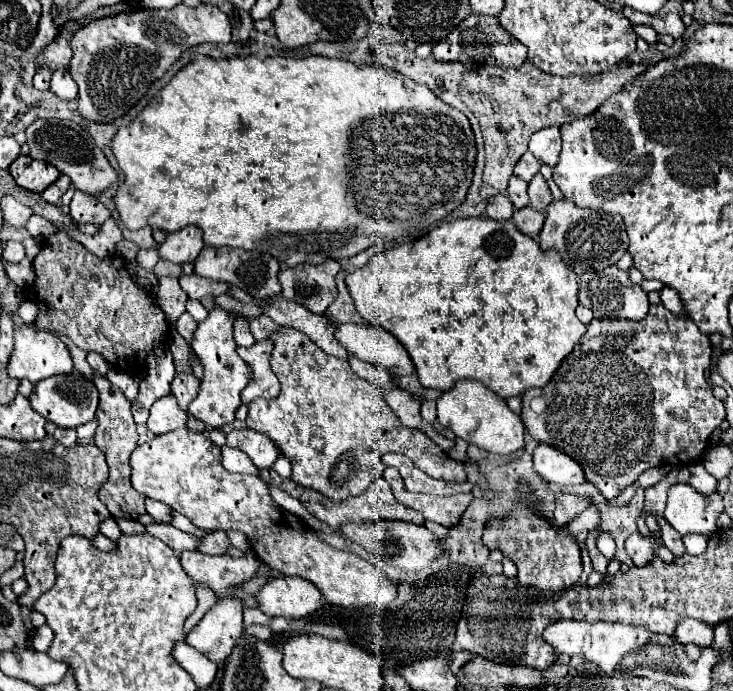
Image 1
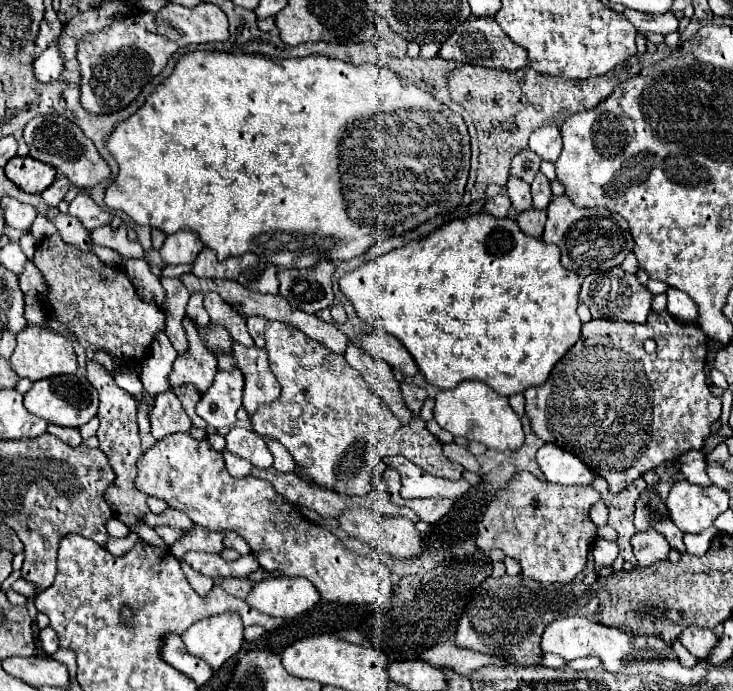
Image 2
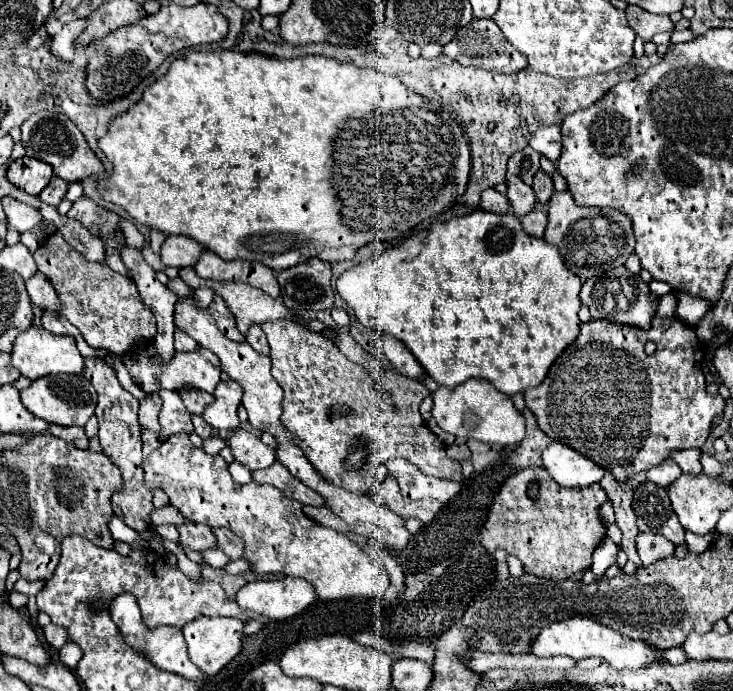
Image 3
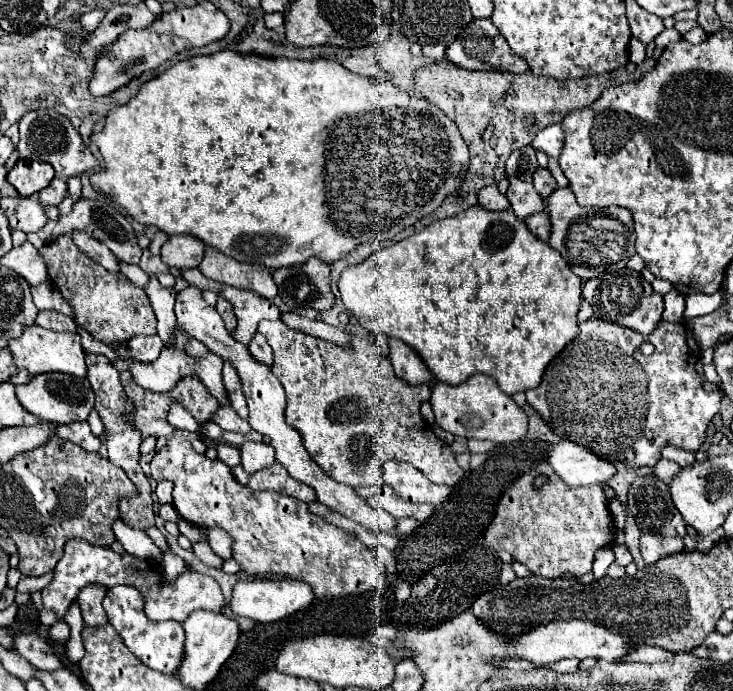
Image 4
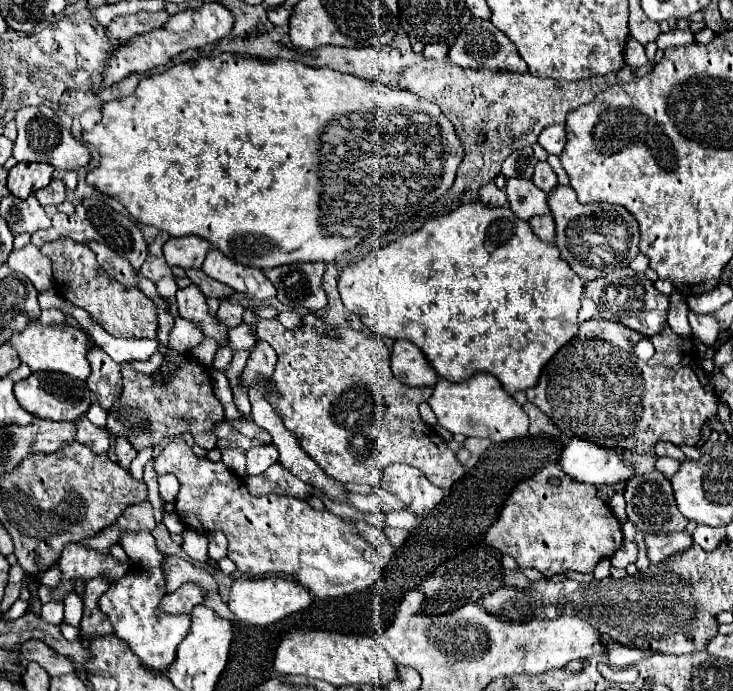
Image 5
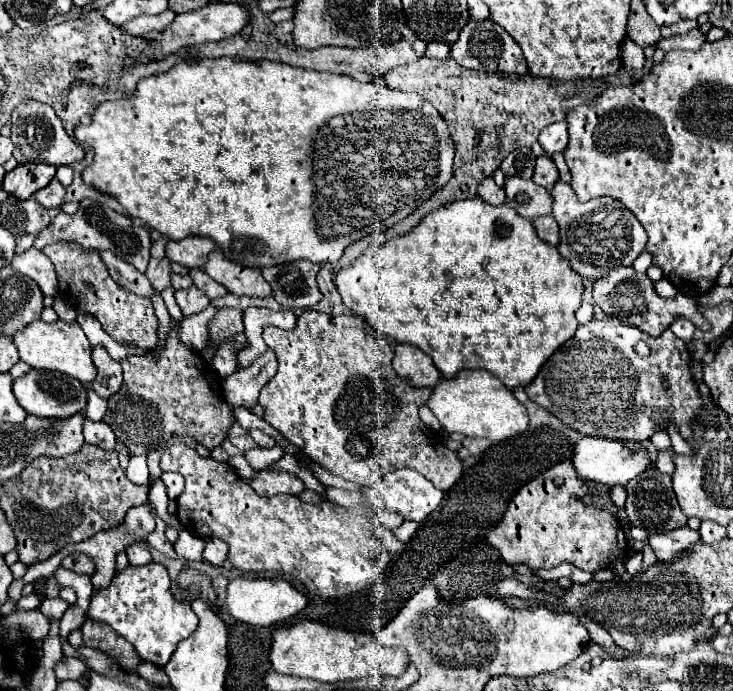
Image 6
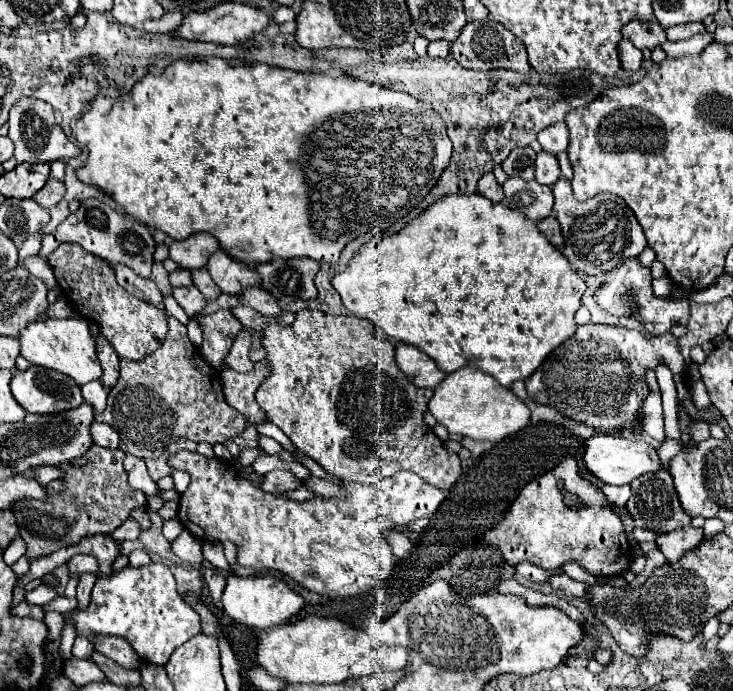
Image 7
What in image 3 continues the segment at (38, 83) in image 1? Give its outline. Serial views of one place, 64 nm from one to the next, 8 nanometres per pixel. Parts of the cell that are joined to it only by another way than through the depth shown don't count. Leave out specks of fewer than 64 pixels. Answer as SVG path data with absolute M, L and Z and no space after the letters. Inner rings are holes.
M80 18L65 24L52 40L52 54L59 60L72 61L75 55L75 39L87 26L87 19Z

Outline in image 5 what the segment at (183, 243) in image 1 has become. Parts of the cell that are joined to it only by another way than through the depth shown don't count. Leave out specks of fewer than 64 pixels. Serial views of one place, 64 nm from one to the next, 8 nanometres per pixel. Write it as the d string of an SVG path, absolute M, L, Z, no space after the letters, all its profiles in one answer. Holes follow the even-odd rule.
M184 236L184 238L170 238L164 244L164 258L170 266L182 268L200 268L208 250L210 242L202 240L200 236Z

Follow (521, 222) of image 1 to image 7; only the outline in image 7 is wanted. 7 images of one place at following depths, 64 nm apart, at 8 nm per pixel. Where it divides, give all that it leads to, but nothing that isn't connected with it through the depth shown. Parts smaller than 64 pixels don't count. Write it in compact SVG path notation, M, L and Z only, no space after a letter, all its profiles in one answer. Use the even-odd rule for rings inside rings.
M548 216L544 220L538 222L538 230L558 248L558 250L564 250L564 238L562 238L562 232L560 232L560 224L556 220L556 216Z

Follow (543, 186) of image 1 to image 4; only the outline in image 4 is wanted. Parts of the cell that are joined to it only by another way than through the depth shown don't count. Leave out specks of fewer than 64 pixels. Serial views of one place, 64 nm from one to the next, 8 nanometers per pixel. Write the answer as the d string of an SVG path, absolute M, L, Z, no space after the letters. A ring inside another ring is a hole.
M542 166L536 168L536 172L534 172L534 188L540 192L542 198L548 198L550 192L556 190L556 180L550 174L548 168L542 168Z

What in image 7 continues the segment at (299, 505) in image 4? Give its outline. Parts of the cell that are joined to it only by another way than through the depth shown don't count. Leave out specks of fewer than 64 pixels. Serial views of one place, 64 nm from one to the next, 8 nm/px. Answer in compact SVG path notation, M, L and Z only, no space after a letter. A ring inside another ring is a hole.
M180 450L170 456L168 464L178 470L190 472L190 486L180 496L178 518L184 528L202 542L224 542L232 540L238 546L238 564L246 568L274 568L290 576L302 588L328 598L346 598L370 592L394 572L394 556L388 544L388 534L396 528L404 528L416 518L433 515L446 498L440 488L424 482L414 472L396 472L374 484L344 482L344 498L312 498L308 502L294 502L278 498L274 494L254 488L246 478L242 478L236 466L226 464L218 458L204 458L196 452Z

